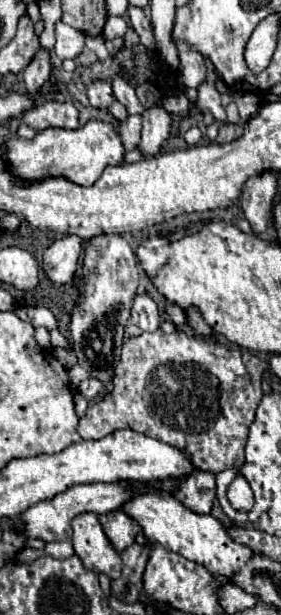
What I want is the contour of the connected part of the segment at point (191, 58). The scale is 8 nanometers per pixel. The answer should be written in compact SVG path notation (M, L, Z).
M177 44L179 58L181 58L181 76L187 88L199 88L207 80L207 66L199 52L191 52L185 44Z

